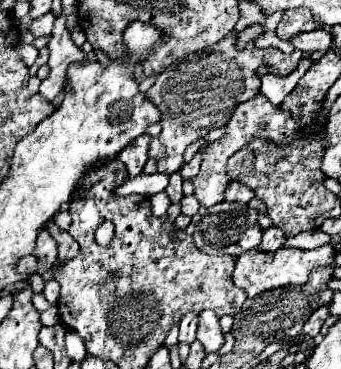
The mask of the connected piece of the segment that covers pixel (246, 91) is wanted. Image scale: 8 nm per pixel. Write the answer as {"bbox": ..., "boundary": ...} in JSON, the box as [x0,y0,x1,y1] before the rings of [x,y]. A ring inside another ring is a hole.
{"bbox":[148,31,302,175],"boundary":[[[232,31],[216,45],[184,57],[184,61],[178,61],[176,65],[170,65],[156,77],[156,83],[148,89],[148,99],[162,113],[162,133],[152,139],[148,151],[148,155],[158,161],[160,173],[170,175],[180,169],[184,165],[182,155],[188,145],[206,137],[210,129],[226,125],[236,105],[256,97],[260,83],[260,73],[256,73],[256,69],[260,65],[268,65],[276,75],[284,77],[298,67],[298,61],[302,57],[298,49],[292,55],[284,55],[274,47],[258,49],[254,45],[248,45],[248,49],[236,49],[236,37],[240,37],[240,33]]]}

